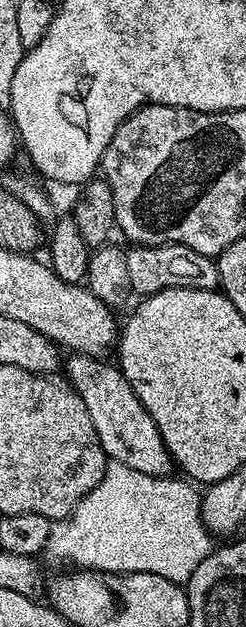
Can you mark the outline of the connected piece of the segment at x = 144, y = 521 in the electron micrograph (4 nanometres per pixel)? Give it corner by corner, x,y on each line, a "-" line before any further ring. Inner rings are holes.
111,460
107,465
105,474
101,478
101,482
97,482
97,486
89,493
85,494
83,500
79,500
75,504
70,516
66,520
57,520
51,526
51,543
49,552
52,552
59,560
68,560
68,565
74,566
79,570
88,572
148,572
149,574
161,574
161,578
169,578
175,584
186,585
190,580
193,570
197,570
197,566
201,566
201,562
205,562
205,558
213,551
213,533
207,529
203,517
201,515
201,496
186,479
168,478
166,476
150,476
149,474
141,474
141,470
129,470
129,466
125,466
121,462

